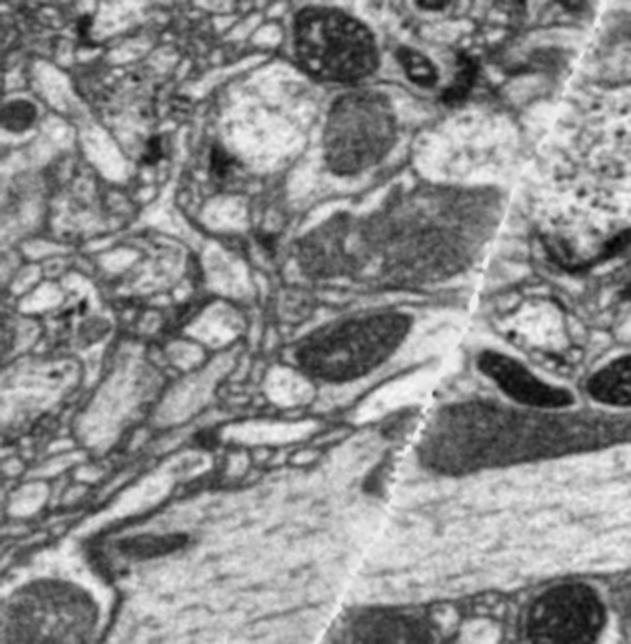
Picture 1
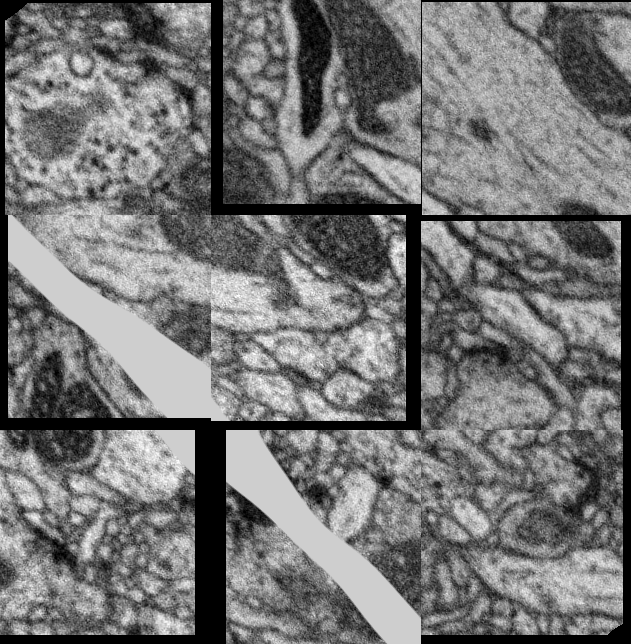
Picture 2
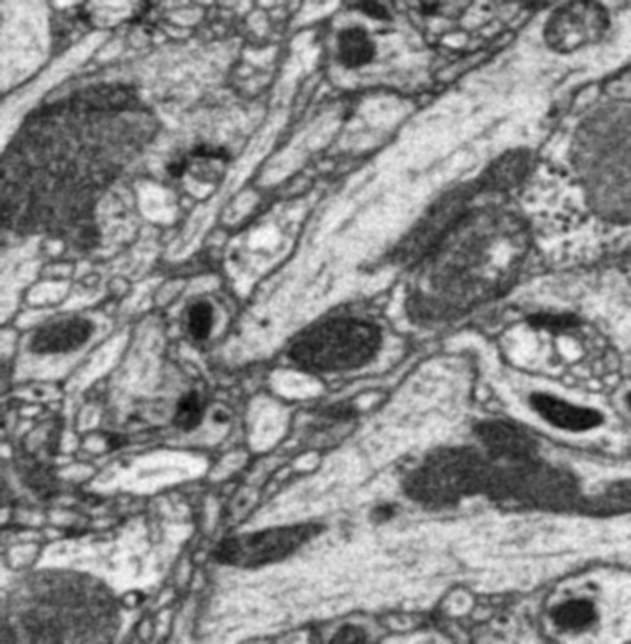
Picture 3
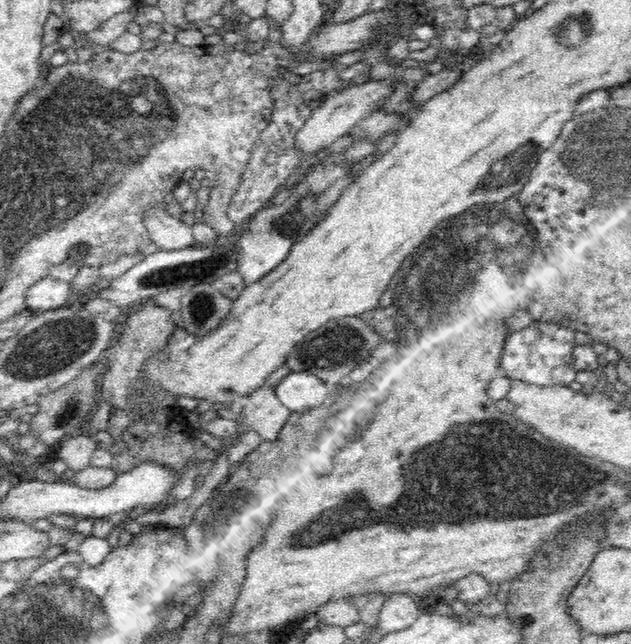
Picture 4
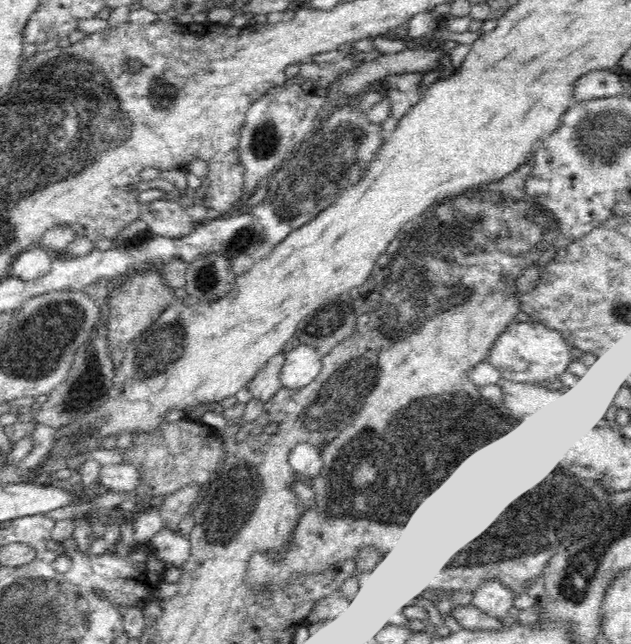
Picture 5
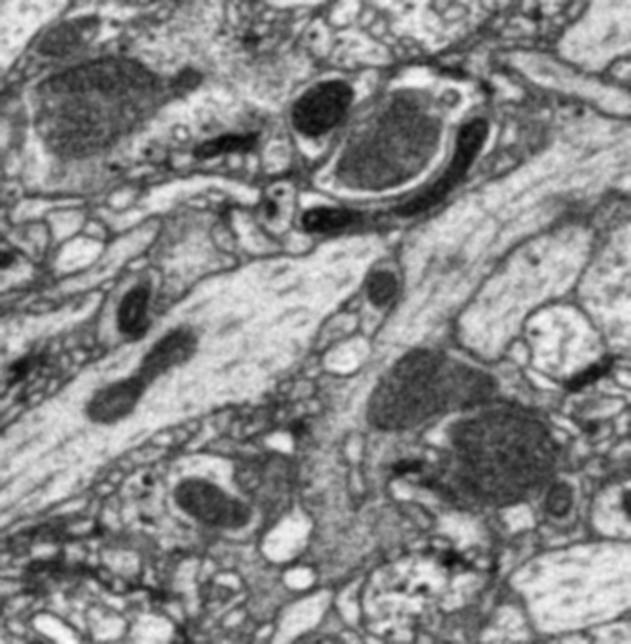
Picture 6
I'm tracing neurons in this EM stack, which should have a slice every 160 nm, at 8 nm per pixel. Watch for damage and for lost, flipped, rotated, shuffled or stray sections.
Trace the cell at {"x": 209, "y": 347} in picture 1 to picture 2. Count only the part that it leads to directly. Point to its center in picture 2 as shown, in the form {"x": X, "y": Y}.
{"x": 369, "y": 347}

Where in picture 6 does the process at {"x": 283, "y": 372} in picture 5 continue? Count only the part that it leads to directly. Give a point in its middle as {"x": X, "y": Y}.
{"x": 344, "y": 358}

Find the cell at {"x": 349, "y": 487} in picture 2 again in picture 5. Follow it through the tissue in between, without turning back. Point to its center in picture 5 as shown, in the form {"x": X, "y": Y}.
{"x": 165, "y": 218}

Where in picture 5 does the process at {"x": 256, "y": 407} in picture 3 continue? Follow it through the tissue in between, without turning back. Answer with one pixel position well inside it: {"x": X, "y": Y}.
{"x": 265, "y": 385}

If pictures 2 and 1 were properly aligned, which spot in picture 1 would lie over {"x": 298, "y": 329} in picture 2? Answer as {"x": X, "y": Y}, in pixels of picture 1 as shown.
{"x": 288, "y": 257}

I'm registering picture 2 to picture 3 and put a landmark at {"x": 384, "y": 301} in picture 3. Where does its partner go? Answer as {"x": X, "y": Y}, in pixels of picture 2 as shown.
{"x": 283, "y": 229}

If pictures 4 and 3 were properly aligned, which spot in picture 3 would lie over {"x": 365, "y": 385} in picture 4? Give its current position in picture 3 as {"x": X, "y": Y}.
{"x": 368, "y": 377}

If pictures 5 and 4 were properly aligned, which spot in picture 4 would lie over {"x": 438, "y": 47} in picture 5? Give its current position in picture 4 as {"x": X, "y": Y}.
{"x": 445, "y": 67}

